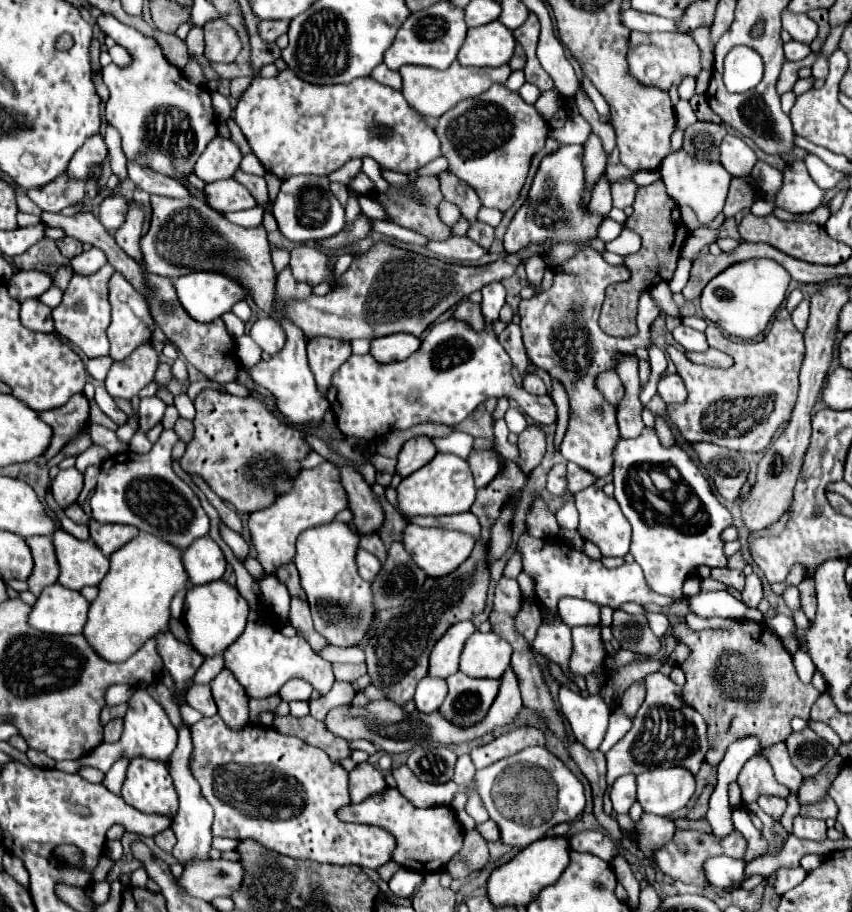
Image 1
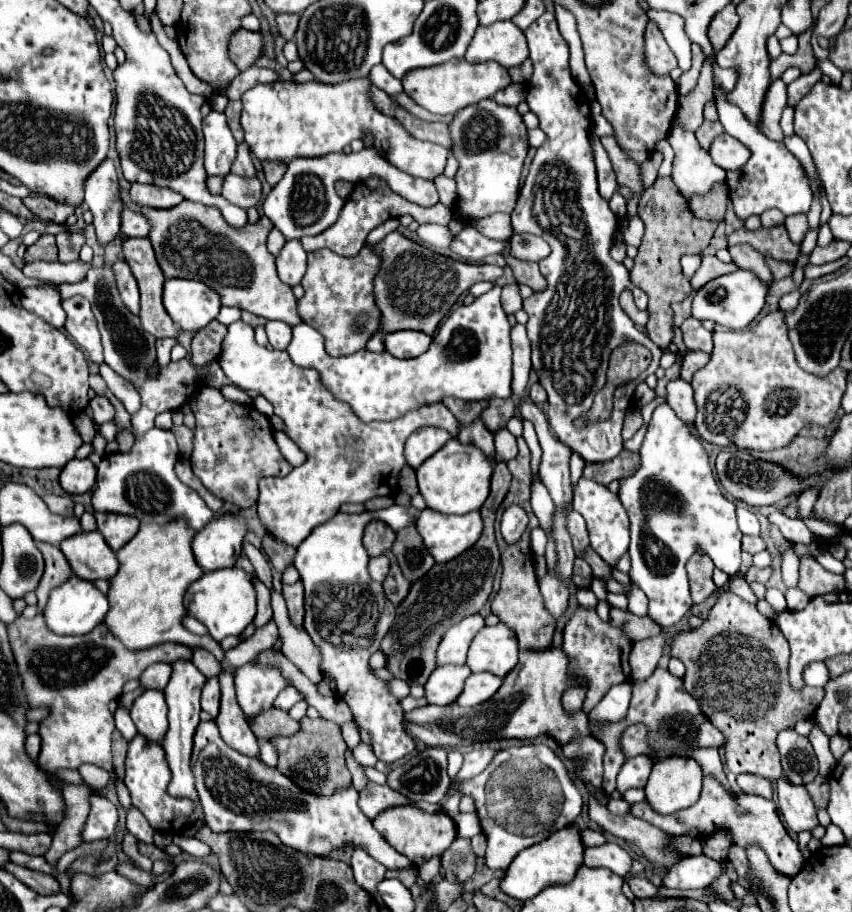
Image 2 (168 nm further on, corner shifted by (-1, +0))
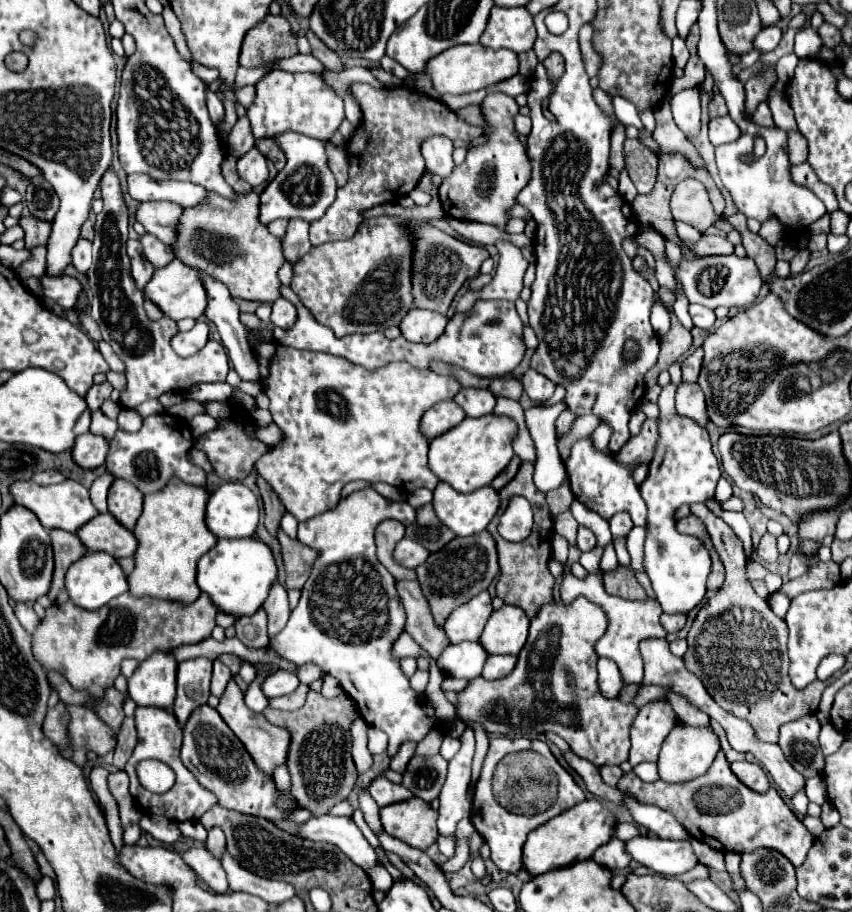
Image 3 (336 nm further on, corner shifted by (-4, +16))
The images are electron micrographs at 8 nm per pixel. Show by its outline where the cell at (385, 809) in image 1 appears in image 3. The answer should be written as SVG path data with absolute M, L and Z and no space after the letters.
M419 798L383 808L381 822L389 836L419 850L427 850L437 840L437 812Z

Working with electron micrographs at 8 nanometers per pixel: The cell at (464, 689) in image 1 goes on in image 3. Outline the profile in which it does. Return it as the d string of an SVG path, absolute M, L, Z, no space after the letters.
M489 656L483 668L483 678L485 680L499 680L503 676L509 676L509 672L515 670L517 656Z

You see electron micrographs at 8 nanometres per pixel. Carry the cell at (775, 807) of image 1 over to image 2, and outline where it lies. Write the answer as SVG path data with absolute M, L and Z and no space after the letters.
M710 776L704 778L704 786L702 786L702 794L700 794L698 802L686 810L680 810L680 812L674 812L668 816L660 816L650 808L650 804L640 802L640 804L632 806L632 814L668 834L674 834L674 836L682 836L688 828L698 828L702 836L712 834L716 828L730 828L734 832L734 844L738 844L742 848L748 844L760 844L766 850L772 866L786 876L796 876L796 872L800 872L800 868L804 864L804 858L798 850L798 842L788 836L786 828L782 826L782 822L778 818L776 804L772 800L766 800L760 796L750 796L750 794L738 794L738 798L732 800L732 796Z

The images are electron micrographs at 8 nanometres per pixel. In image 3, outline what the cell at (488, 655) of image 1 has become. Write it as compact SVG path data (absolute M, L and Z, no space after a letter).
M503 606L495 610L479 638L489 654L519 654L527 640L529 618L517 606Z

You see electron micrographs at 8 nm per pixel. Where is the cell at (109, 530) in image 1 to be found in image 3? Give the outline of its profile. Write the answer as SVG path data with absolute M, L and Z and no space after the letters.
M115 480L109 488L109 512L129 530L135 528L143 510L143 494L127 480Z

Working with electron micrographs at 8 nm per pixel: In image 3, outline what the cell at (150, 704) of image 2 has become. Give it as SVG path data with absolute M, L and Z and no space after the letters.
M155 652L127 680L127 694L137 706L171 708L175 700L177 660L171 652Z

